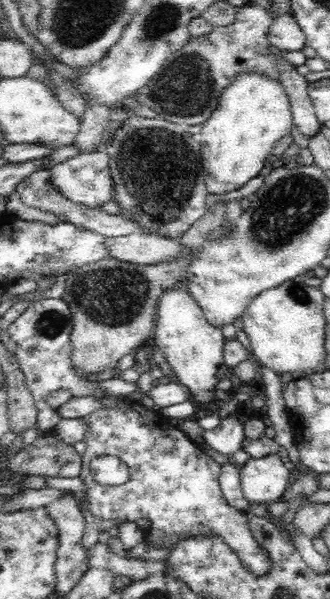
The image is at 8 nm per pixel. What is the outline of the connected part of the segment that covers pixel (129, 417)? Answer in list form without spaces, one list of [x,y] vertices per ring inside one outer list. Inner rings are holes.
[[[126,398],[107,409],[89,412],[83,419],[87,420],[90,430],[83,440],[86,443],[86,451],[81,456],[83,465],[79,477],[84,481],[87,490],[91,514],[98,519],[114,520],[115,527],[120,526],[122,522],[138,524],[143,532],[143,538],[154,548],[172,548],[180,540],[196,536],[219,536],[232,549],[246,571],[256,577],[269,574],[272,561],[253,537],[247,515],[242,514],[237,508],[232,508],[224,498],[218,480],[221,464],[214,461],[206,451],[201,450],[196,442],[172,425],[159,411]],[[95,456],[120,458],[128,465],[130,471],[128,482],[122,486],[104,486],[95,482],[89,467]]]

